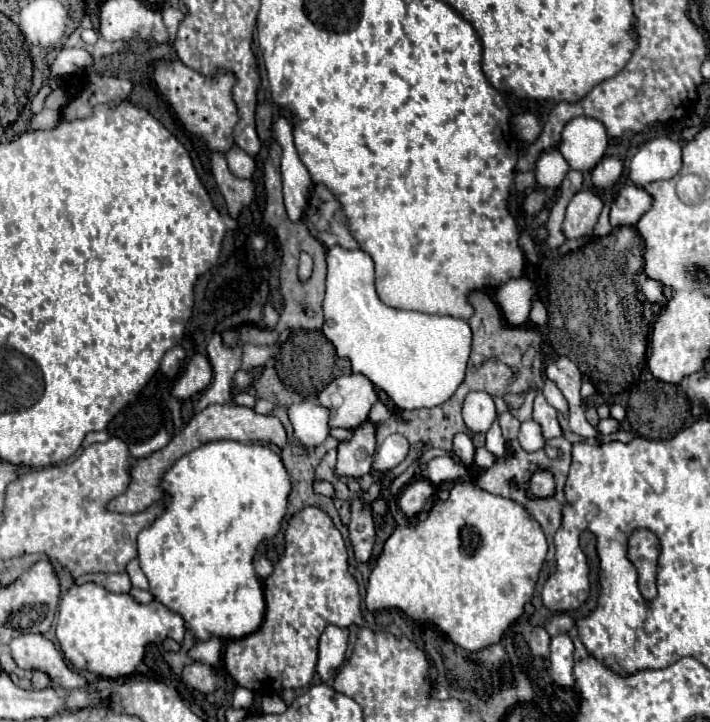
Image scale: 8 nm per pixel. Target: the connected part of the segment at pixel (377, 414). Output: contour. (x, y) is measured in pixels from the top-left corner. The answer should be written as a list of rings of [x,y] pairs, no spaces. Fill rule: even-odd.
[[[376,403],[374,407],[372,407],[372,411],[370,411],[370,417],[368,417],[368,421],[372,423],[372,425],[380,425],[380,423],[386,423],[386,419],[390,417],[390,413],[388,413],[388,409],[382,405],[382,403]]]

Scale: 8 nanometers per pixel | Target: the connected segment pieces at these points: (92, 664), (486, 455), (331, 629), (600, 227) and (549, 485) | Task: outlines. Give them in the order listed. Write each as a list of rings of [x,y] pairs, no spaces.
[[[98,583],[72,585],[60,601],[56,623],[56,639],[66,661],[78,669],[108,679],[128,677],[142,663],[150,643],[174,639],[182,643],[184,621],[180,615],[168,611],[162,603],[136,603],[128,593],[110,593]]]
[[[486,447],[476,449],[476,465],[478,465],[480,469],[490,469],[494,463],[496,463],[496,457],[494,457]]]
[[[326,625],[322,637],[320,637],[320,647],[318,647],[318,665],[316,671],[322,677],[322,681],[328,681],[336,675],[340,665],[344,663],[346,657],[346,645],[348,645],[348,629],[336,627],[336,625]]]
[[[606,205],[606,207],[602,209],[602,215],[600,215],[598,223],[596,223],[594,237],[606,237],[610,231],[612,231],[612,227],[610,227],[610,223],[608,223],[608,205]]]
[[[536,471],[530,479],[530,489],[528,493],[532,497],[546,497],[554,493],[554,479],[548,471]]]

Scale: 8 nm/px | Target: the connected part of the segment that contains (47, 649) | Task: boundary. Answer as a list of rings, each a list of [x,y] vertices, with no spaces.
[[[22,635],[22,637],[16,637],[16,639],[12,639],[10,641],[10,655],[12,655],[12,659],[16,661],[16,665],[20,667],[20,669],[30,669],[30,671],[46,671],[48,675],[50,675],[50,679],[52,679],[52,687],[82,687],[82,685],[86,685],[86,679],[80,675],[80,673],[76,673],[76,671],[72,671],[66,663],[64,663],[64,659],[62,659],[62,653],[54,647],[54,643],[52,641],[48,641],[48,639],[44,639],[42,635]]]

